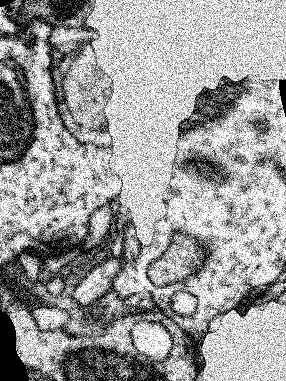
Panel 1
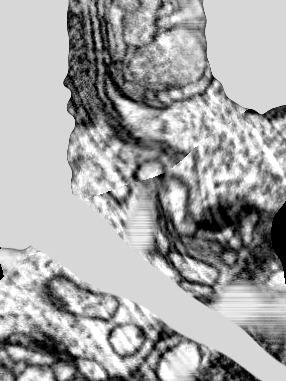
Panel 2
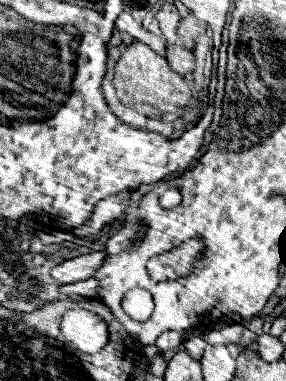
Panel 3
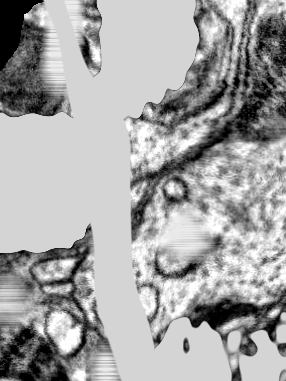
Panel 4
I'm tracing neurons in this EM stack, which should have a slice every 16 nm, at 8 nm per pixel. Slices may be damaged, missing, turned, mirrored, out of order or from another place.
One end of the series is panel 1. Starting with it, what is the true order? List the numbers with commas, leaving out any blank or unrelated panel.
1, 2, 3, 4

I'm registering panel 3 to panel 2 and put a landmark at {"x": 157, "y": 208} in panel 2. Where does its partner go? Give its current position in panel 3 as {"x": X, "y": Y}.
{"x": 125, "y": 215}

